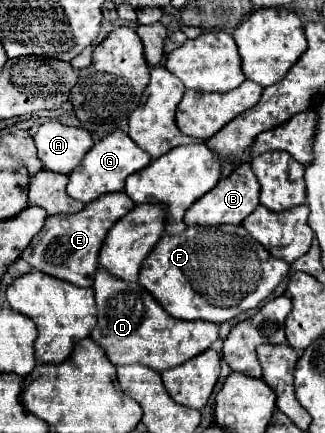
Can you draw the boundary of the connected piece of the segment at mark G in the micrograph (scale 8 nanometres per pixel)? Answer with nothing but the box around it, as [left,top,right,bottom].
[68,131,152,203]

